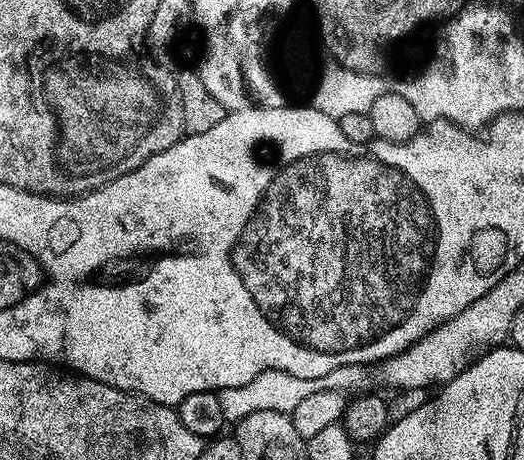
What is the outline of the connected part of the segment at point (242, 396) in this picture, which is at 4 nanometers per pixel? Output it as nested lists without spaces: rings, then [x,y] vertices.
[[[346,365],[345,367],[334,368],[329,375],[319,376],[317,379],[301,379],[299,376],[289,375],[288,372],[267,369],[256,379],[250,380],[241,387],[231,387],[218,390],[221,409],[229,423],[240,421],[246,415],[255,411],[281,411],[290,414],[297,405],[305,399],[305,396],[313,395],[314,392],[335,390],[348,391],[353,387],[361,386],[368,370],[362,365]]]

